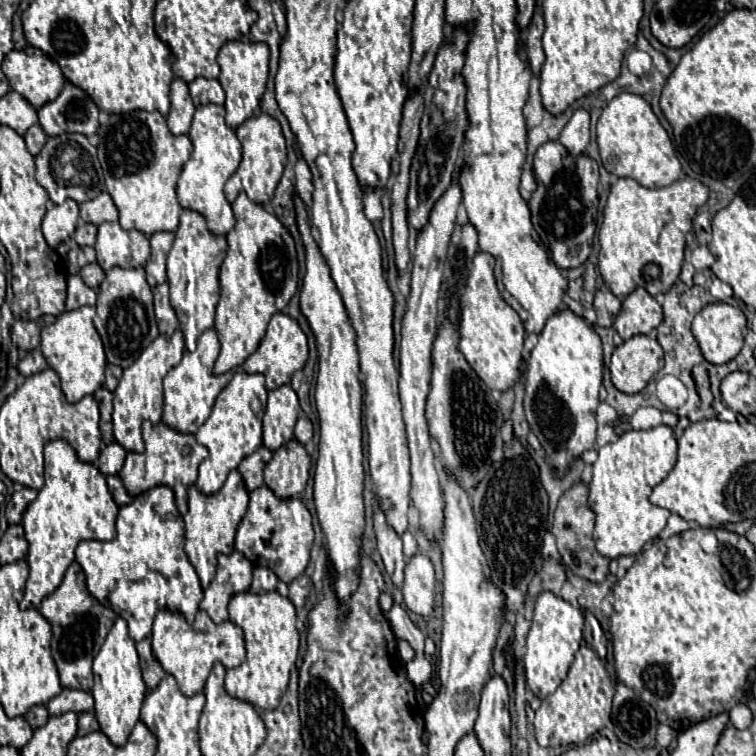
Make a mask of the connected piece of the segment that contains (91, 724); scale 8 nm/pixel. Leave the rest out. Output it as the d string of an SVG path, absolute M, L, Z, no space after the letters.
M86 711L86 713L80 713L80 719L78 719L78 735L88 735L92 731L98 731L98 719L94 713Z

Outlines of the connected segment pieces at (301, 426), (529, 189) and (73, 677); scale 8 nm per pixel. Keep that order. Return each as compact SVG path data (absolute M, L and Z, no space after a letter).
M302 415L302 417L298 419L296 429L294 429L294 437L296 437L302 445L306 445L306 443L312 439L312 423L310 423L310 419L308 419L306 415Z
M524 171L522 173L522 181L520 181L520 195L522 195L522 199L528 201L530 195L534 193L534 189L536 189L536 181L534 181L532 171Z
M76 561L68 567L60 587L42 599L40 613L52 625L52 657L56 661L62 687L92 691L92 661L116 621L116 613L88 593L82 567Z

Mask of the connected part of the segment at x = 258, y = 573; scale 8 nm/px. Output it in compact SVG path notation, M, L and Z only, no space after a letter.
M254 567L254 579L252 579L252 591L254 593L264 593L264 591L274 591L276 589L276 575L272 569L268 567Z

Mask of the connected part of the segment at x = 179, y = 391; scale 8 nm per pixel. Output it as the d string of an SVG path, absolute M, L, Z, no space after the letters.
M206 329L198 337L198 347L194 353L184 351L180 365L170 369L164 377L164 415L162 421L180 433L194 433L212 413L212 405L218 393L232 379L234 369L222 375L214 375L214 361L220 353L220 341L216 329Z

